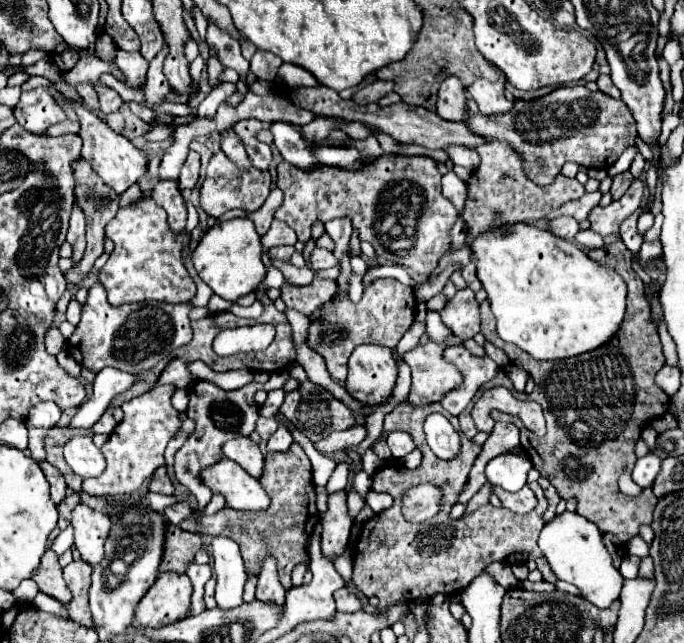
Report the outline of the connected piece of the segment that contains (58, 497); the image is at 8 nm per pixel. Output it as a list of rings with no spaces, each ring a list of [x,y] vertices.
[[[41,461],[39,465],[41,465],[41,469],[43,469],[43,473],[45,473],[45,477],[47,477],[49,485],[51,485],[51,499],[55,503],[61,503],[63,497],[65,497],[65,489],[67,489],[63,475],[59,473],[59,469],[55,465],[51,465],[47,461]]]

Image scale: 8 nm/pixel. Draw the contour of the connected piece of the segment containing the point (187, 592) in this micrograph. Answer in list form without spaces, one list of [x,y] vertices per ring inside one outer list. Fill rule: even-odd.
[[[159,573],[135,609],[137,625],[163,627],[183,619],[191,607],[191,593],[191,581],[185,573]]]

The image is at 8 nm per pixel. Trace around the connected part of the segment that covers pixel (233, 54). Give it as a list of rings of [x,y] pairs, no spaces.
[[[209,23],[207,29],[207,43],[219,51],[219,61],[223,63],[223,67],[231,67],[245,77],[249,75],[249,61],[241,55],[239,43],[225,35],[225,31],[221,31],[219,27],[213,27],[213,23]]]

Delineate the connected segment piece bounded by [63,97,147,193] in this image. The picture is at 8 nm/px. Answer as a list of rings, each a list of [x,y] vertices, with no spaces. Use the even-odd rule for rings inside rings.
[[[63,97],[67,105],[73,107],[73,111],[77,113],[79,117],[79,123],[81,123],[81,131],[79,131],[79,137],[83,139],[83,151],[81,151],[81,157],[85,161],[91,163],[93,171],[109,185],[113,187],[117,193],[123,193],[127,187],[131,187],[133,183],[137,183],[139,179],[145,177],[145,167],[147,167],[147,157],[141,149],[137,149],[127,137],[115,133],[105,121],[101,121],[99,117],[95,117],[89,109],[83,107],[81,101],[75,101],[75,99],[67,99]]]

